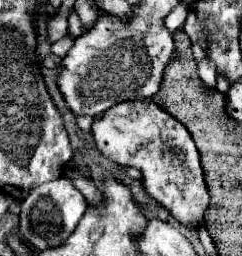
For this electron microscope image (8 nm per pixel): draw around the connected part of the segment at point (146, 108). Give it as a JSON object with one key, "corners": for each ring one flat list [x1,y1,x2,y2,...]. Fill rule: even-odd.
{"corners":[[141,99,141,101,123,101,107,109,105,113,95,117,93,123,93,139,97,149,111,159,117,165,123,167,135,167,143,173,143,189,149,197,153,197,157,203,161,203,181,225,185,225,191,233,199,233,199,229,205,225,205,215,209,209,209,189,205,183,205,173,201,167,201,155,195,147,195,141,191,133,185,129,183,123,173,119,167,111,163,111,153,99]]}

